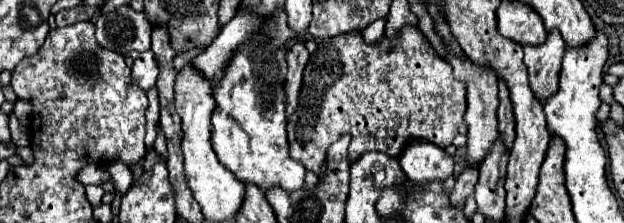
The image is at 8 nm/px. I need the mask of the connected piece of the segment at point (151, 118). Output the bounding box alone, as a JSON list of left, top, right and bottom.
[145,87,160,150]

